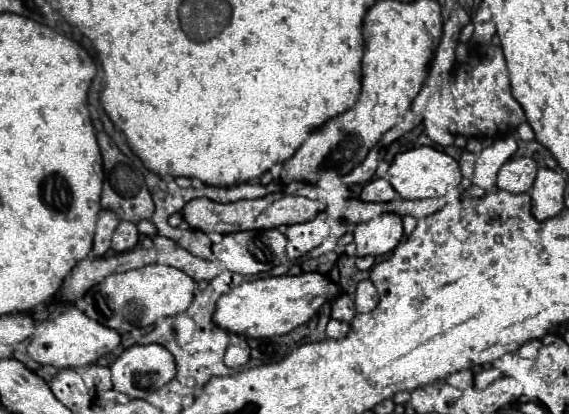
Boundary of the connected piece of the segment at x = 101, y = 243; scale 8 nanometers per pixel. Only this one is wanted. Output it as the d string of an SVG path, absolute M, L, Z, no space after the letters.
M101 211L99 221L97 221L97 231L95 231L95 243L93 243L93 253L97 257L101 257L101 255L105 255L109 251L111 237L113 237L119 223L121 223L121 219L117 217L117 213Z

